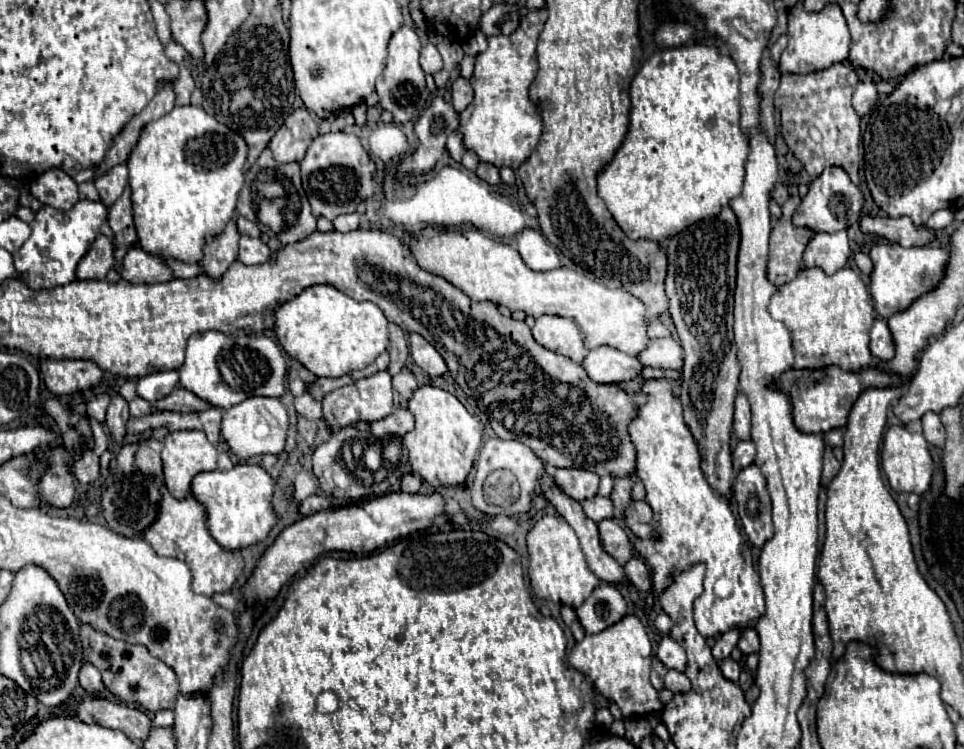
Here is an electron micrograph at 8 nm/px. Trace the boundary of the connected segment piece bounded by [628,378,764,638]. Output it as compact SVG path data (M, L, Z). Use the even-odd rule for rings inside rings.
M666 378L646 380L642 384L642 392L646 396L646 404L638 406L628 428L638 452L634 474L646 488L644 502L654 512L656 536L646 540L636 538L634 550L652 570L654 592L662 594L662 590L670 586L674 572L690 570L690 566L702 562L706 564L704 592L694 602L694 622L698 632L708 638L724 634L734 626L754 626L764 614L764 594L758 572L754 570L752 552L736 526L728 500L706 480L702 454L686 426L674 382ZM722 576L732 580L732 594L728 598L718 598L714 594L714 584Z

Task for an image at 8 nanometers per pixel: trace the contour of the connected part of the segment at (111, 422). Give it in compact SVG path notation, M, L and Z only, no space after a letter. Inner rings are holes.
M120 396L112 398L108 412L106 412L106 428L110 432L112 442L122 442L126 436L126 422L128 422L128 402Z

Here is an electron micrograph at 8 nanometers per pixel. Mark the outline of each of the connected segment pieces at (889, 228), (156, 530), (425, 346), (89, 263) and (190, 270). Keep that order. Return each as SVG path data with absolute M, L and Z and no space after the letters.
M862 216L858 224L860 224L862 234L872 234L872 236L886 238L886 240L890 240L894 244L898 242L904 248L922 246L928 240L932 240L932 232L928 232L926 228L914 226L912 220L906 218L906 216L902 216L902 218Z
M162 488L162 502L158 520L146 530L146 542L156 550L158 556L172 556L186 562L192 570L192 590L204 596L212 596L214 592L228 592L240 572L244 570L244 558L240 552L232 552L222 548L208 530L206 508L194 500L176 500L170 496L166 488Z
M410 334L410 354L414 358L414 362L426 370L432 378L434 376L442 376L448 372L444 358L438 354L438 350L426 342L420 334Z
M100 234L94 240L94 246L86 252L82 262L78 262L76 278L78 280L104 280L106 272L116 264L114 260L114 250L112 250L112 240Z
M166 260L166 264L174 270L174 276L178 276L178 278L194 278L194 276L202 274L200 264L184 264L184 262L176 262L176 260Z

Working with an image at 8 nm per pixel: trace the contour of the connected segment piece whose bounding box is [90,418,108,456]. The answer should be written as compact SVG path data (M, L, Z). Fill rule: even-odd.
M90 418L90 426L92 426L92 432L94 432L94 454L102 454L106 448L108 448L108 434L106 434L106 430L96 422L96 420L92 420Z

